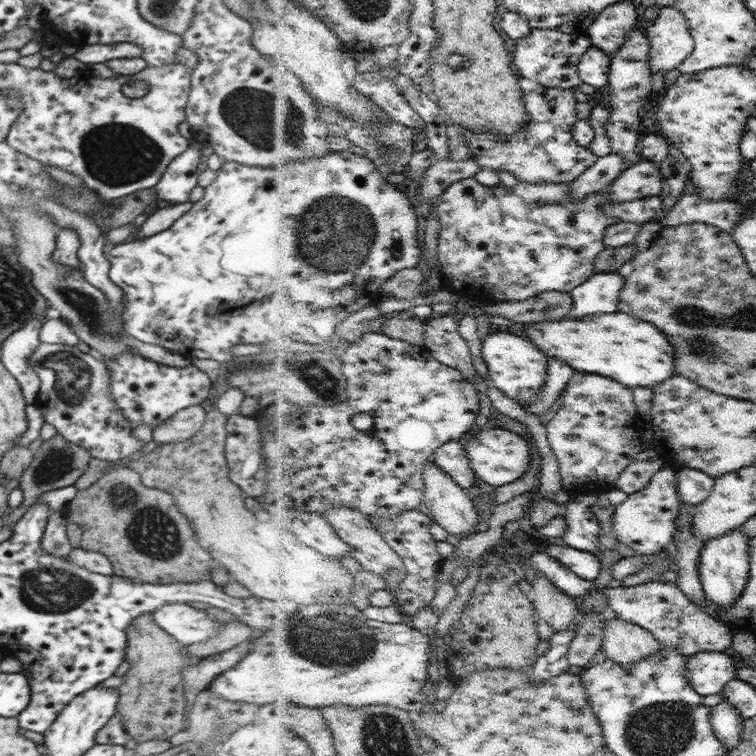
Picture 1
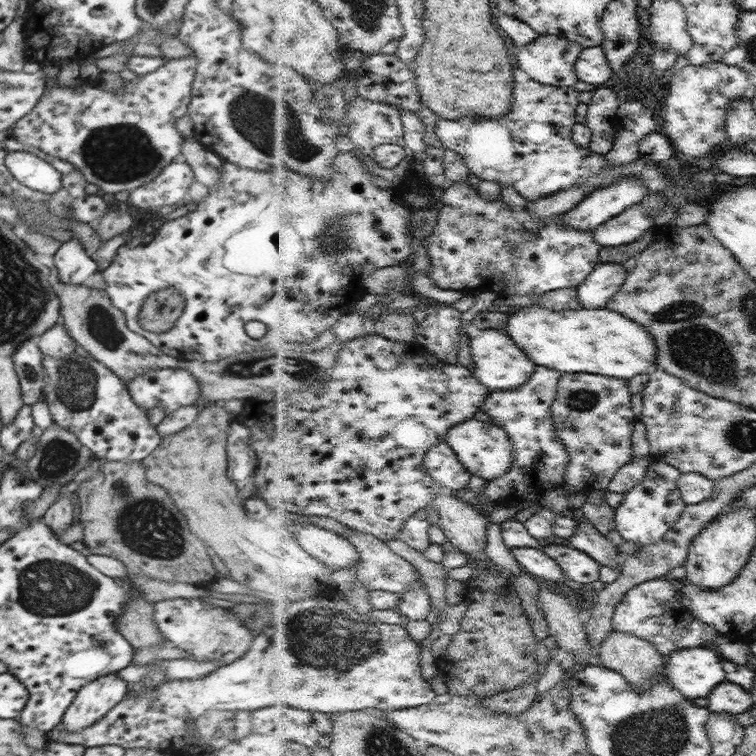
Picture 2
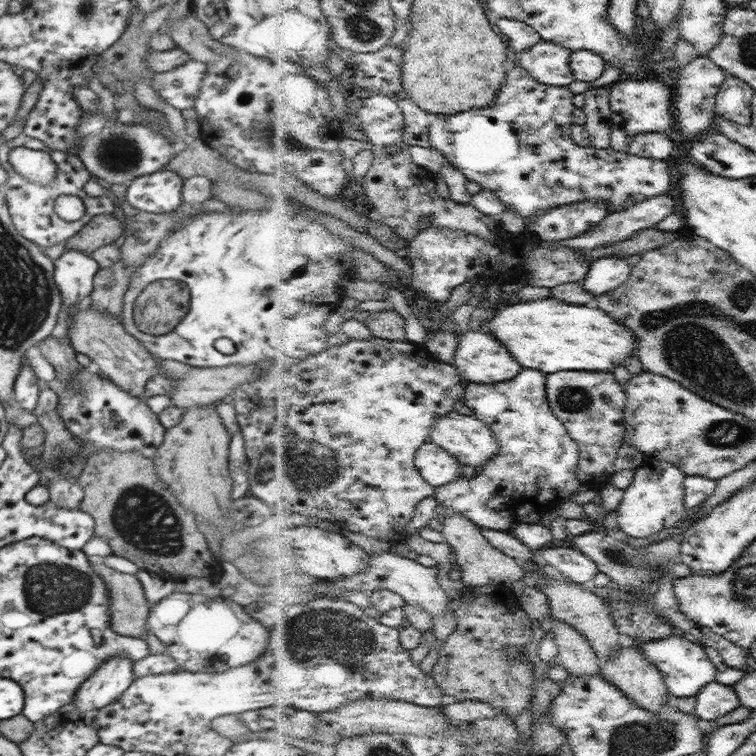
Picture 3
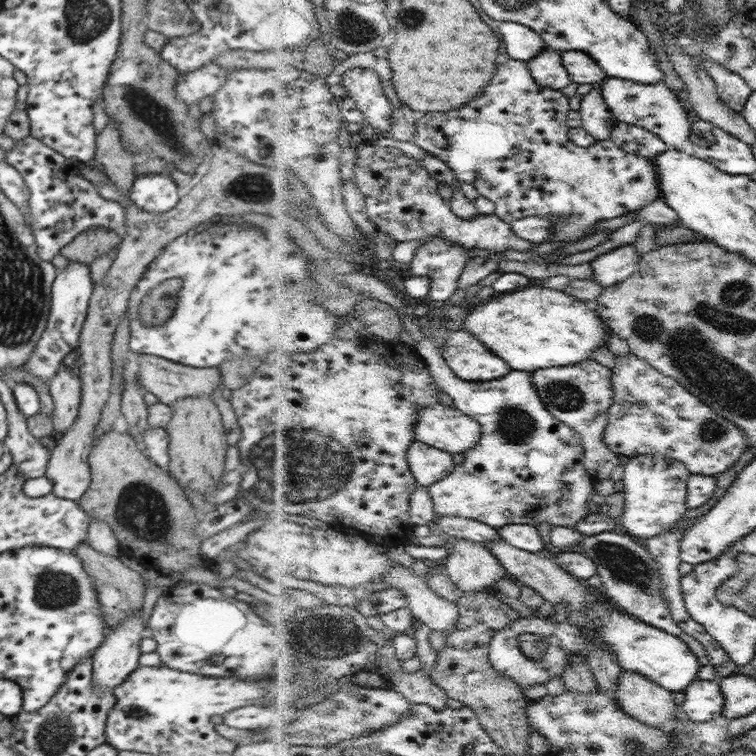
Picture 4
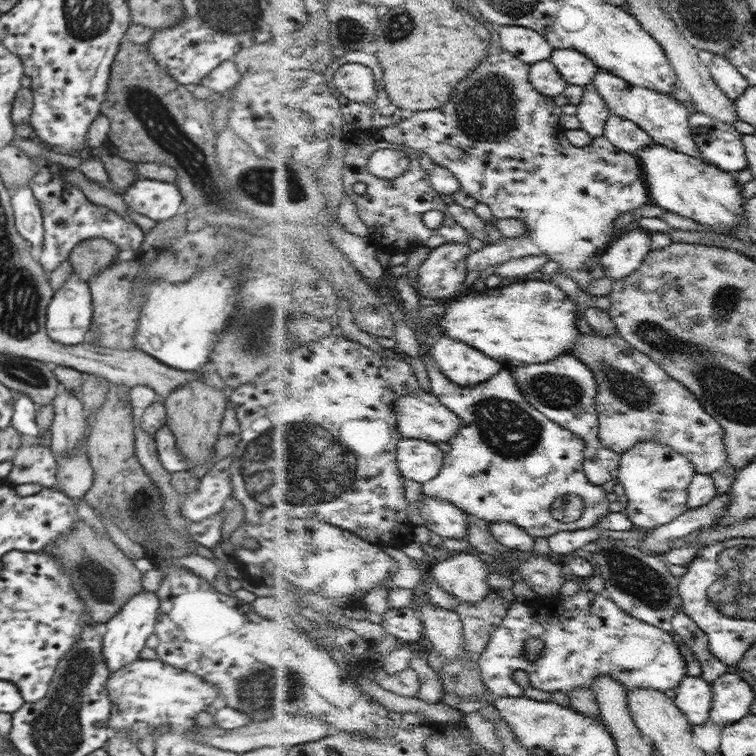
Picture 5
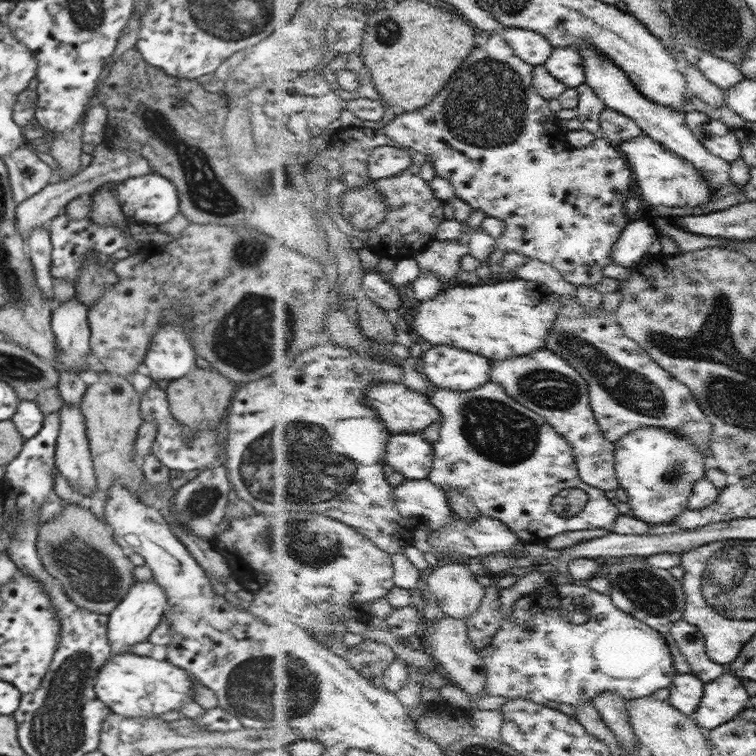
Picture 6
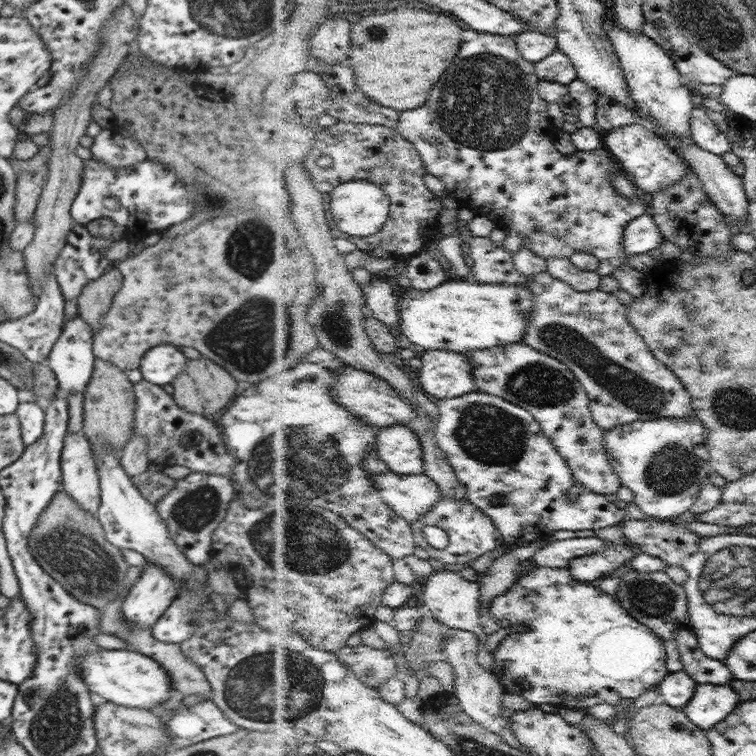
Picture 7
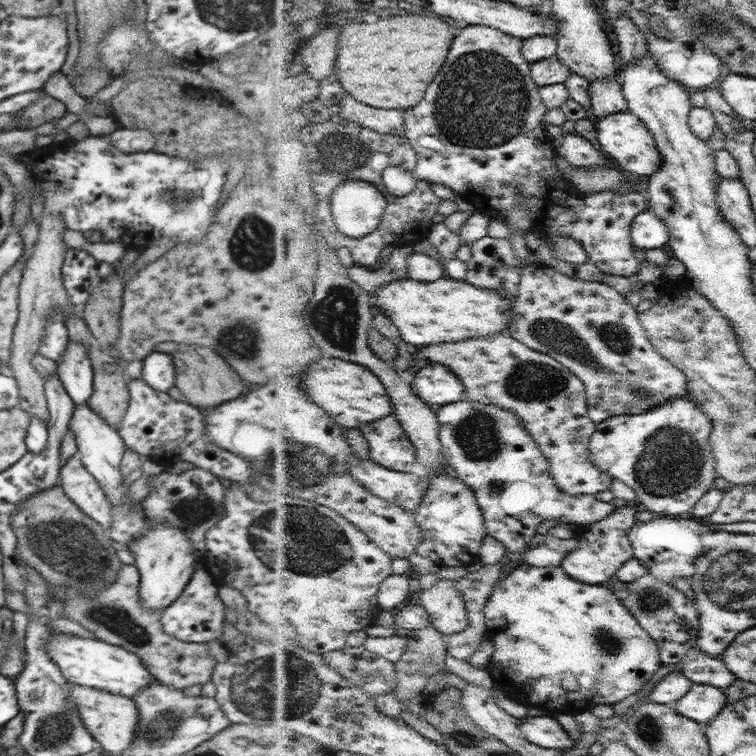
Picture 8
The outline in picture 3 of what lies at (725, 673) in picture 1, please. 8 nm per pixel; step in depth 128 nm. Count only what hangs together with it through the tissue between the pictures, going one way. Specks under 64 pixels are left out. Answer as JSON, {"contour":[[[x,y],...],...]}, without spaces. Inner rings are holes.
{"contour":[[[680,636],[636,644],[640,646],[642,654],[645,654],[652,664],[656,664],[662,669],[662,674],[666,678],[666,683],[669,685],[674,699],[678,697],[698,697],[702,693],[702,689],[718,679],[718,667],[706,652],[704,645]]]}

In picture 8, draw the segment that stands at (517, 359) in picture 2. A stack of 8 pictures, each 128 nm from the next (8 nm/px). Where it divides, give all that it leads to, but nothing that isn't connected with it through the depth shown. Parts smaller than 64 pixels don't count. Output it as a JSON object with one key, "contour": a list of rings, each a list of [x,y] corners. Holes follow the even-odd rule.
{"contour":[[[430,362],[427,367],[414,372],[419,395],[436,408],[461,401],[467,394],[465,382],[450,365]]]}

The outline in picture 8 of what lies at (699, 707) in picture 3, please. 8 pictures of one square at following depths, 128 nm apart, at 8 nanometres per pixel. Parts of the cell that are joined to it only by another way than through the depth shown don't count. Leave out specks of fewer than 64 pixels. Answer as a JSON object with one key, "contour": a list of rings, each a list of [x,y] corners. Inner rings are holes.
{"contour":[[[672,671],[654,688],[649,700],[673,706],[692,691],[695,683],[682,671]]]}

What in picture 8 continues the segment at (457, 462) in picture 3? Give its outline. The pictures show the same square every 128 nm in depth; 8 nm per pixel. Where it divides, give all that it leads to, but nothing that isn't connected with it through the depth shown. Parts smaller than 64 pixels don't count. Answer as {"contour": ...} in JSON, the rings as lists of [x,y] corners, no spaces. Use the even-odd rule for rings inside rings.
{"contour":[[[398,416],[374,421],[361,430],[370,444],[370,457],[378,464],[397,471],[410,471],[418,462],[417,446]]]}

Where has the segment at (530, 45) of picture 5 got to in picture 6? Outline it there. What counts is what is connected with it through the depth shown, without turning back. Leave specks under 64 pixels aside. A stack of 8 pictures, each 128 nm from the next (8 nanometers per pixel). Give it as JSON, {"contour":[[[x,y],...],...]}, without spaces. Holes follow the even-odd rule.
{"contour":[[[507,27],[506,30],[505,37],[526,62],[534,66],[547,64],[555,49],[548,37],[527,28]]]}

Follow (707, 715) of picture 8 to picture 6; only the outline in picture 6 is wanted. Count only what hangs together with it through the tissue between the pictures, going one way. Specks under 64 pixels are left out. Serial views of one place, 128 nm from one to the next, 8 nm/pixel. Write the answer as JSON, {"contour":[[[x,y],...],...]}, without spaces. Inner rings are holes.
{"contour":[[[727,670],[718,680],[706,684],[706,697],[695,718],[700,725],[714,730],[743,712],[749,698],[741,679]]]}

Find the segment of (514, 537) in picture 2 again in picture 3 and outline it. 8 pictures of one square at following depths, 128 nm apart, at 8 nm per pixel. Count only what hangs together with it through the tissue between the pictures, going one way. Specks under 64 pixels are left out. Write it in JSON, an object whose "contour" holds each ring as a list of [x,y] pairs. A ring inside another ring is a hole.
{"contour":[[[545,547],[536,552],[538,556],[566,580],[584,584],[600,574],[598,563],[574,547]]]}

